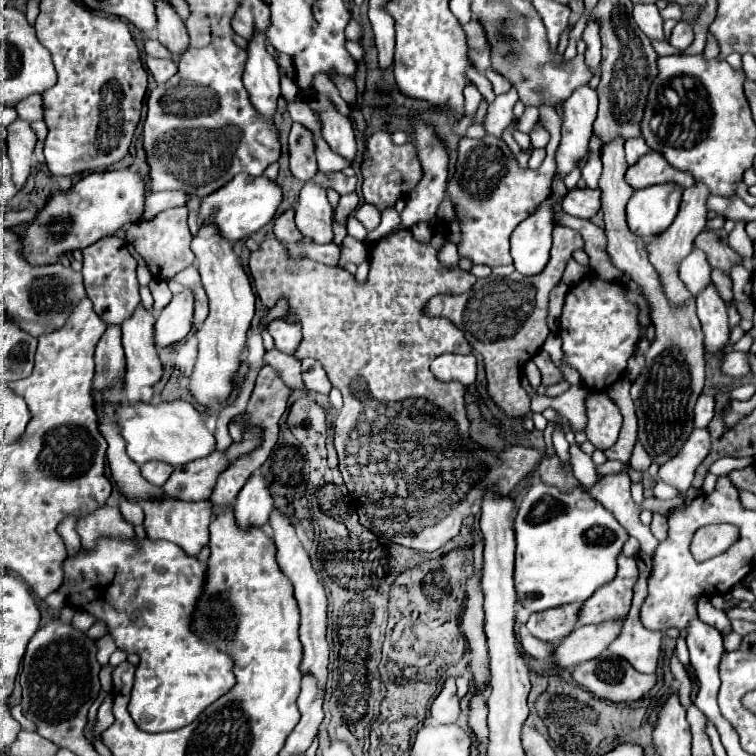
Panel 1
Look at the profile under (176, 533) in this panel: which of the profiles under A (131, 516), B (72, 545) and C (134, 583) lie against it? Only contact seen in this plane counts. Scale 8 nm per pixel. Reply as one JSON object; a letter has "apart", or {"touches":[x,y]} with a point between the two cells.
{"A":{"touches":[143,512]},"B":"apart","C":{"touches":[174,544]}}

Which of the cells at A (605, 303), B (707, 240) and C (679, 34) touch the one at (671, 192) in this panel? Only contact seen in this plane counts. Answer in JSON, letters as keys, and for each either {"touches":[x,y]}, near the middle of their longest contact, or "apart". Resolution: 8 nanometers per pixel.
{"A":"apart","B":"apart","C":"apart"}

